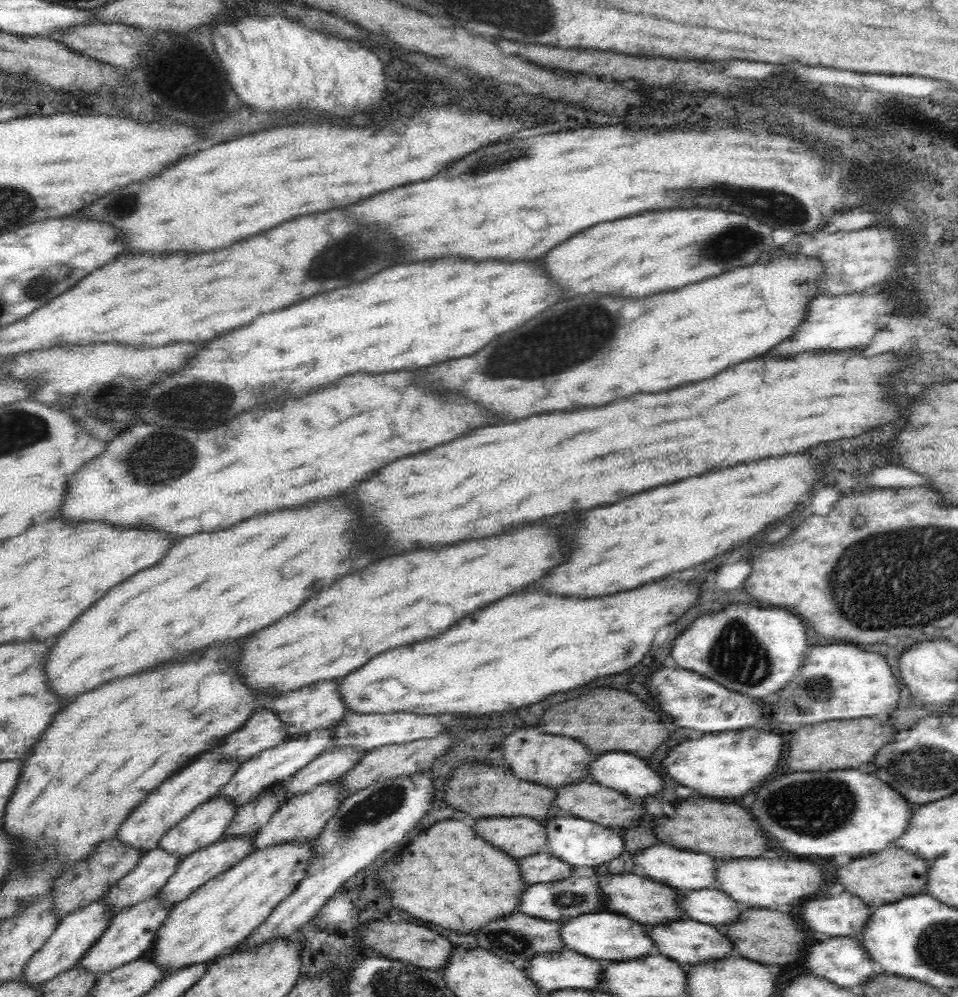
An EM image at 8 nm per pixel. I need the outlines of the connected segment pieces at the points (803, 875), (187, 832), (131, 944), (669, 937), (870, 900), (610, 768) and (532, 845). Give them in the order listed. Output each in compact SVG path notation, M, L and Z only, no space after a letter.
M739 858L719 860L715 870L714 884L738 904L748 904L752 908L774 908L774 906L796 906L804 902L810 894L820 890L820 870L810 862L796 860L774 860L774 858Z
M212 798L166 831L158 847L172 856L190 856L221 840L221 834L230 824L236 808L223 798Z
M158 896L146 900L136 906L130 906L116 914L102 931L102 934L90 946L88 952L75 964L77 968L85 970L92 976L100 977L116 968L122 968L130 962L145 956L150 949L151 940L155 938L154 933L162 924L172 906L169 902L159 902Z
M680 918L666 924L655 924L645 927L645 933L650 938L655 953L659 953L674 962L687 967L708 959L721 959L733 954L731 942L716 926L702 924L695 920Z
M888 843L878 854L850 860L848 864L836 868L836 882L842 886L842 890L858 896L868 908L879 908L878 904L890 904L894 900L903 900L923 892L929 863L892 844Z
M604 752L594 756L588 764L588 778L622 795L648 797L662 790L662 780L652 772L644 760L626 752Z
M487 816L475 820L474 833L484 842L519 859L546 848L546 828L528 816Z

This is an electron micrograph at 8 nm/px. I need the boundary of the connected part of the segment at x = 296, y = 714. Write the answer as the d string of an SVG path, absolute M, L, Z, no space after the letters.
M326 680L322 684L316 684L316 686L310 686L310 688L280 696L280 698L276 698L272 702L270 711L280 721L285 736L287 736L286 740L294 740L298 736L310 734L314 730L333 727L348 712L339 699L337 680Z

